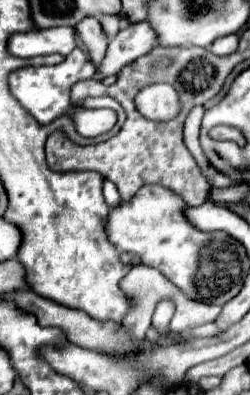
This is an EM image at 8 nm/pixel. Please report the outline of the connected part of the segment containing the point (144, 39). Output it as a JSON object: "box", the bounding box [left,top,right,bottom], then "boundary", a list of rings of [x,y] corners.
{"box":[96,22,156,80],"boundary":[[[138,22],[126,26],[114,38],[110,38],[108,54],[102,60],[96,78],[102,80],[110,74],[118,74],[118,70],[122,70],[126,64],[148,54],[156,46],[156,36],[150,28],[152,26],[148,22]]]}

